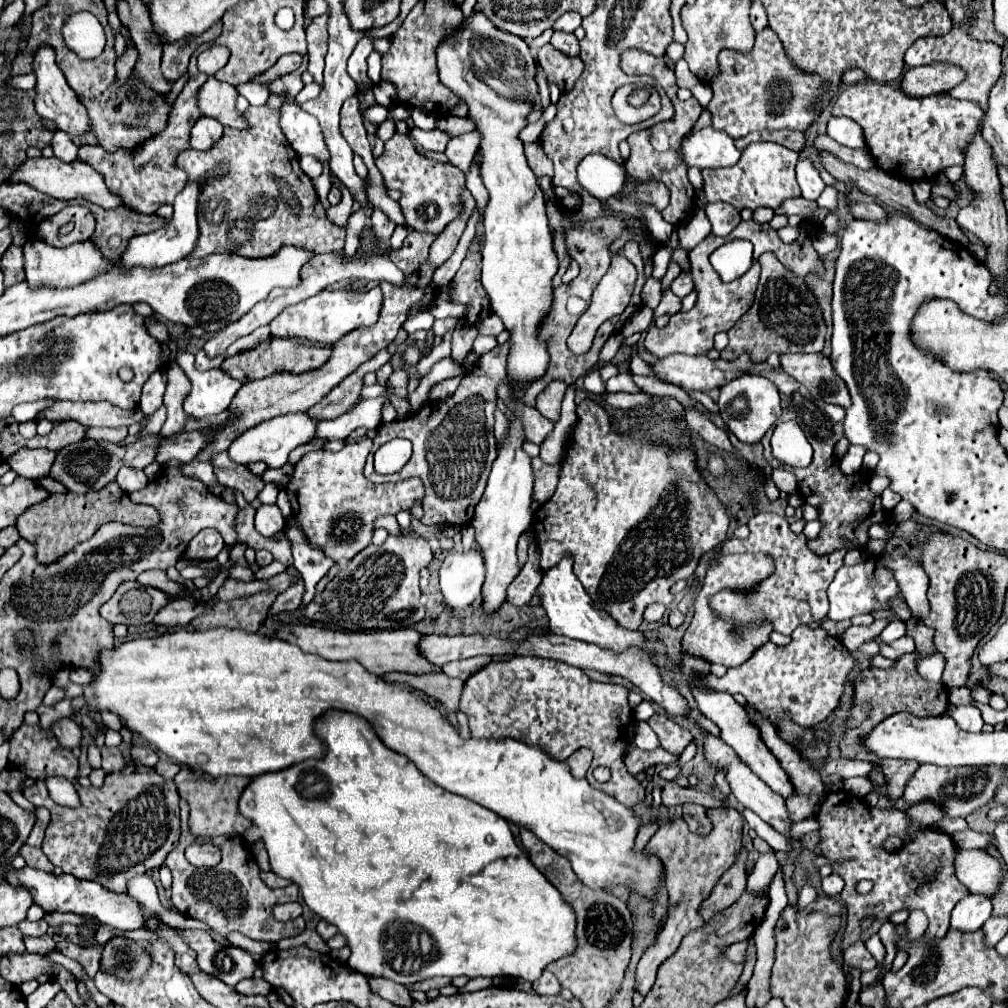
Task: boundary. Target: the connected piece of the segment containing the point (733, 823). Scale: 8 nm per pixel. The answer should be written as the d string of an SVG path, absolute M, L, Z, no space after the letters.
M728 808L728 810L718 810L714 812L714 828L708 836L696 836L688 830L686 822L680 820L672 820L670 824L662 826L646 844L646 852L655 852L664 866L666 866L666 888L670 894L670 914L668 914L668 922L658 938L658 942L648 948L644 952L644 956L638 962L636 968L636 978L634 978L634 990L642 996L646 996L656 980L656 970L658 966L676 952L676 948L680 946L682 938L690 932L694 932L696 928L702 928L704 922L698 916L698 906L702 904L704 898L708 898L710 890L716 886L716 882L720 880L720 876L732 866L740 846L742 846L742 826L744 826L744 818L738 810Z

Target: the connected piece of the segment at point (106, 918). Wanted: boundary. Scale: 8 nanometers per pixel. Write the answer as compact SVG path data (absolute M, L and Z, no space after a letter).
M24 866L22 870L8 870L4 880L8 884L28 888L28 892L32 892L34 896L34 904L38 904L46 912L74 912L80 916L96 916L102 924L118 930L134 930L144 926L144 912L138 908L136 902L132 902L128 894L110 892L96 882L78 880L72 874L50 874L44 870Z

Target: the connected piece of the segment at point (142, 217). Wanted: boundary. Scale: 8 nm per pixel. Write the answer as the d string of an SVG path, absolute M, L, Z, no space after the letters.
M88 204L90 212L96 218L96 232L92 234L92 242L100 246L106 258L116 260L128 244L128 240L136 234L154 232L154 228L162 228L168 224L166 218L158 214L140 214L130 210L128 206L118 206L114 210L104 210L96 204Z

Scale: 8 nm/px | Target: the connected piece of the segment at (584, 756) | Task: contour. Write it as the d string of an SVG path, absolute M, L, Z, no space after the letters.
M580 748L572 756L566 758L566 764L568 764L572 776L576 776L576 778L584 778L586 776L586 772L590 768L590 762L592 762L592 752L586 750L586 748Z

